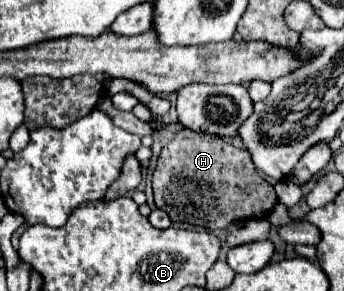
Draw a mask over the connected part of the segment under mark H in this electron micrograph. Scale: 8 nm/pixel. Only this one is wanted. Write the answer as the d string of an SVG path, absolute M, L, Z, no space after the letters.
M191 129L179 131L159 153L153 173L153 191L157 209L165 211L173 225L189 223L209 231L225 229L237 219L265 217L277 205L273 185L257 173L249 151L241 149L235 141Z

